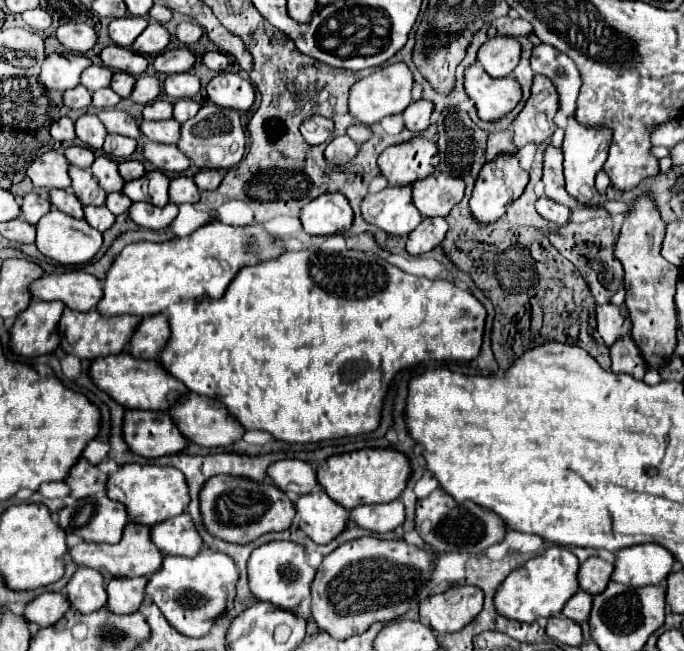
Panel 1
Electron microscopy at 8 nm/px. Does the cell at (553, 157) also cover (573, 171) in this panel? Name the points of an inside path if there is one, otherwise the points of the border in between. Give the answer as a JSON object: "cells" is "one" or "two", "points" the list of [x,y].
{"cells":"two","points":[[561,148],[562,152],[564,152],[563,164],[566,190],[575,201],[580,201],[583,205],[588,205],[589,207]]}

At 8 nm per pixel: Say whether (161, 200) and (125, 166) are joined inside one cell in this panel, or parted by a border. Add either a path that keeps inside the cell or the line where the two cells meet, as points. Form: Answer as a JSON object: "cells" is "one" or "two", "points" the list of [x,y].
{"cells":"two","points":[[125,183],[131,182],[132,180],[137,180],[138,178],[142,178],[145,172]]}

